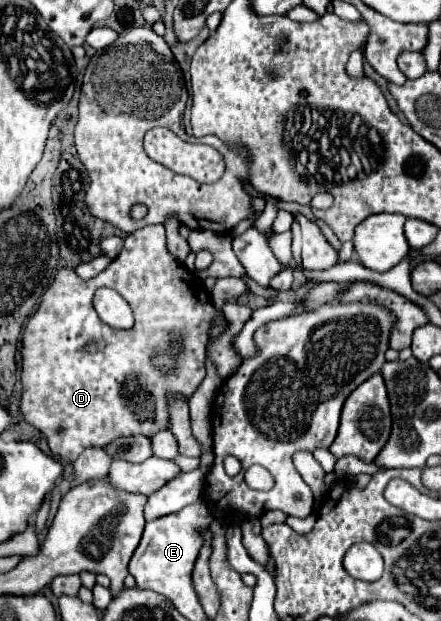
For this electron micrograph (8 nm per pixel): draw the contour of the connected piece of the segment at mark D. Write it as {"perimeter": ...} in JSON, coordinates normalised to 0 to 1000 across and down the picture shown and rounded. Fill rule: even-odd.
{"perimeter":[[[351,361],[351,364],[329,364],[329,367],[315,367],[306,370],[297,380],[283,383],[283,396],[274,403],[274,409],[252,422],[252,428],[243,435],[234,435],[224,444],[206,448],[206,451],[184,451],[166,432],[138,432],[125,444],[125,451],[116,454],[111,467],[98,473],[93,480],[93,490],[84,496],[84,502],[66,512],[61,525],[57,525],[57,538],[52,538],[52,560],[48,560],[48,570],[52,570],[52,596],[48,596],[48,612],[52,612],[52,634],[48,634],[48,667],[52,667],[52,676],[61,676],[66,683],[75,683],[79,689],[88,689],[102,702],[107,702],[107,712],[111,712],[111,721],[120,731],[129,731],[134,738],[147,738],[156,744],[170,744],[179,738],[179,731],[202,721],[206,715],[224,715],[224,718],[238,718],[247,715],[252,709],[270,705],[270,702],[311,702],[311,699],[324,699],[324,702],[351,702],[356,696],[365,692],[383,692],[385,676],[381,663],[379,634],[408,634],[424,644],[433,641],[449,622],[460,615],[465,609],[465,554],[469,554],[469,544],[474,544],[474,535],[478,535],[478,525],[483,525],[483,515],[492,509],[506,509],[506,499],[492,496],[488,490],[478,490],[478,477],[474,470],[465,467],[456,448],[447,448],[442,441],[433,441],[420,425],[410,425],[406,419],[397,419],[388,412],[388,406],[379,403],[379,386],[374,386],[374,367],[365,361]],[[229,461],[247,461],[256,467],[265,467],[288,486],[293,493],[302,496],[306,502],[306,522],[302,528],[293,531],[261,531],[252,525],[243,525],[238,519],[224,515],[215,496],[211,496],[211,473],[220,464]],[[383,557],[397,557],[410,564],[410,570],[420,570],[420,586],[406,586],[383,605],[361,599],[347,586],[342,586],[342,570],[361,560],[361,564],[374,564]]]}

